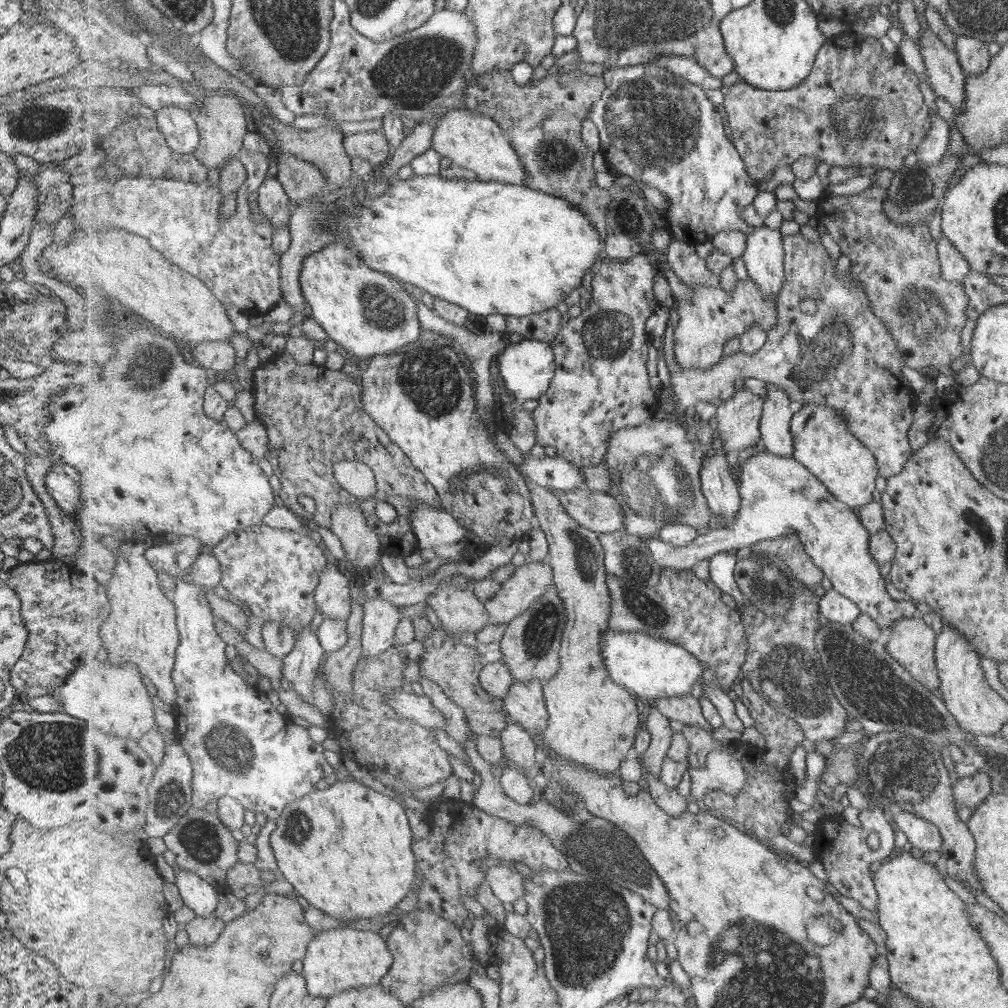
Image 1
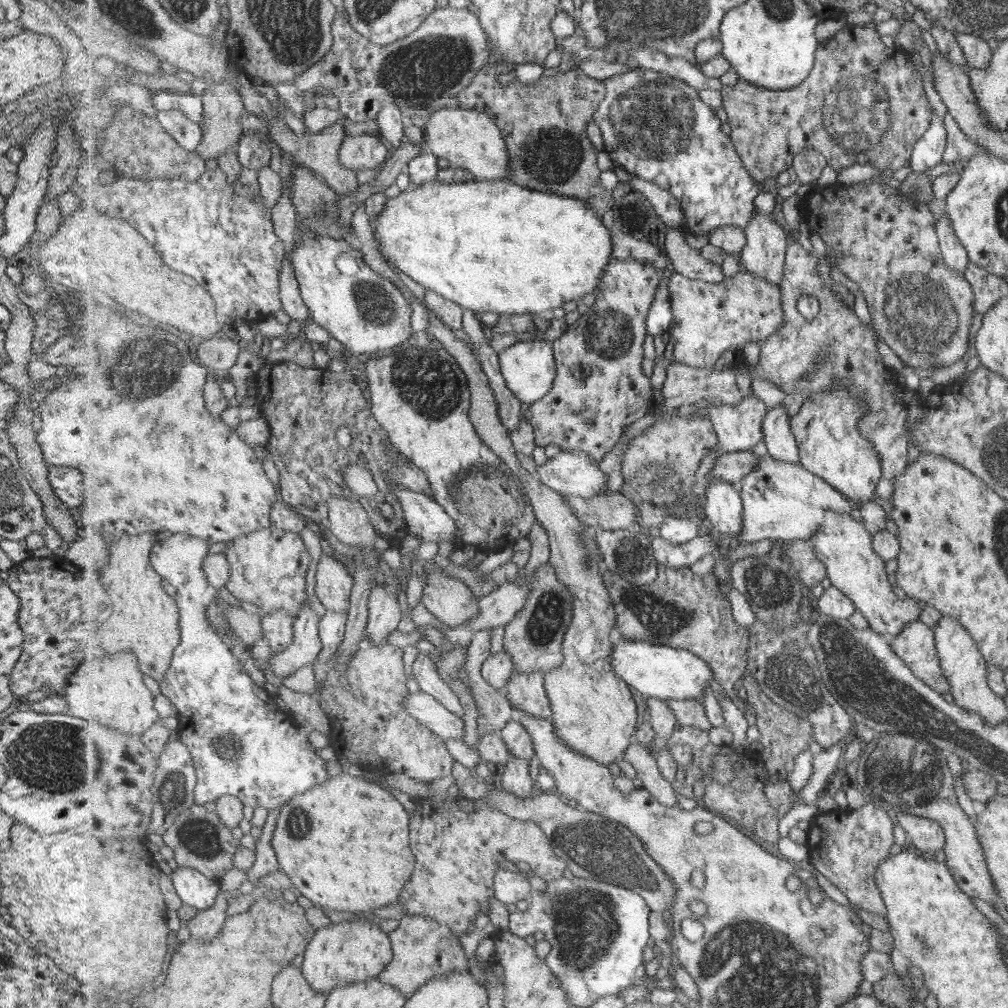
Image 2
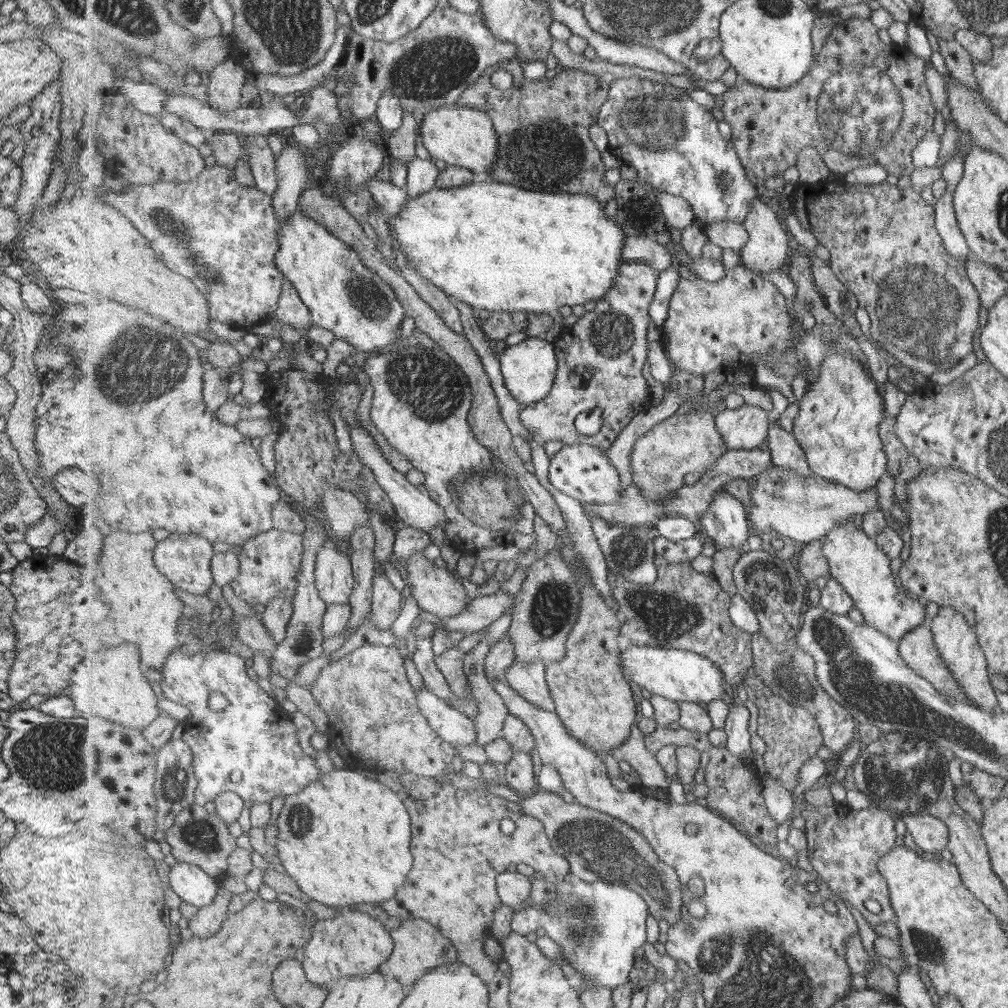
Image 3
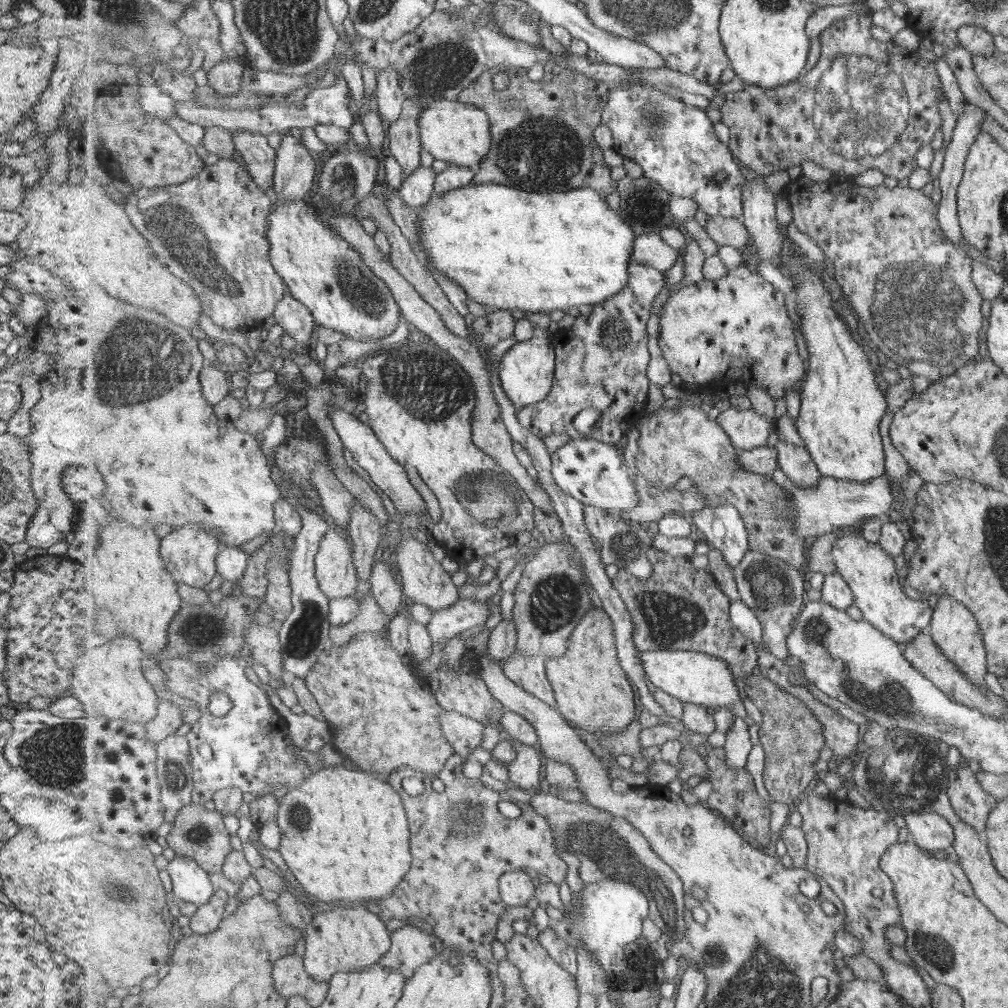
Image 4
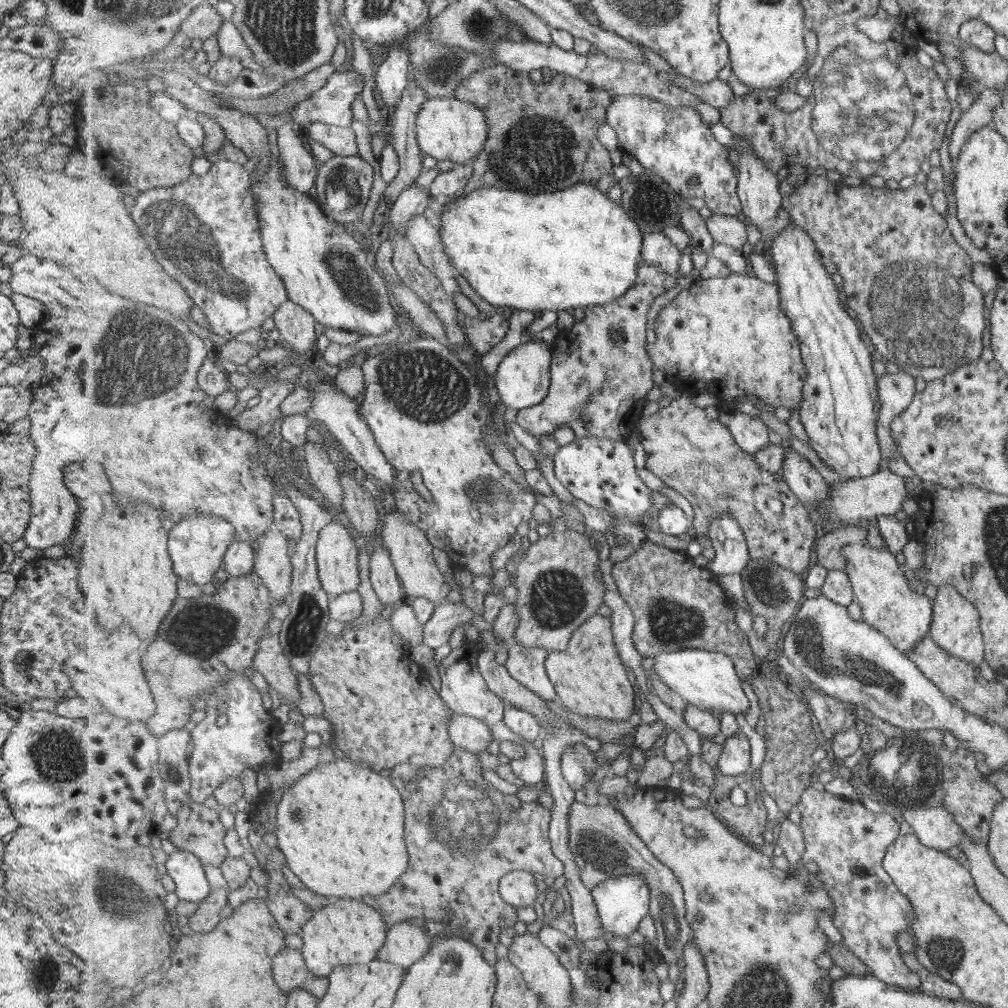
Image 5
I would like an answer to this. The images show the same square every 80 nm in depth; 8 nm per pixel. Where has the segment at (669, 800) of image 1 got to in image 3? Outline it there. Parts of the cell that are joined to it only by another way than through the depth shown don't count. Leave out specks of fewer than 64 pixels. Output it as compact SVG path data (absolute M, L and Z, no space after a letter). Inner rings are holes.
M633 725L631 736L620 747L610 750L611 756L614 760L627 762L640 784L665 794L669 792L671 780L668 780L669 777L658 762L656 753L649 751L645 746L643 737L641 728Z

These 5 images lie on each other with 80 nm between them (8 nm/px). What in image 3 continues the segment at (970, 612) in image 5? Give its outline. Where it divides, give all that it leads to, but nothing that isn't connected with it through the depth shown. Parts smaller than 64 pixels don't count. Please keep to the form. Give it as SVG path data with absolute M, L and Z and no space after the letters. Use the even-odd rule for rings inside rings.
M950 606L938 607L937 613L929 621L928 627L933 633L933 640L936 641L937 652L940 652L946 667L960 684L965 700L969 700L969 705L989 712L989 714L995 712L997 700L993 696L989 682L987 682L988 670L985 670L983 650L979 645L974 628L966 621L965 616Z

